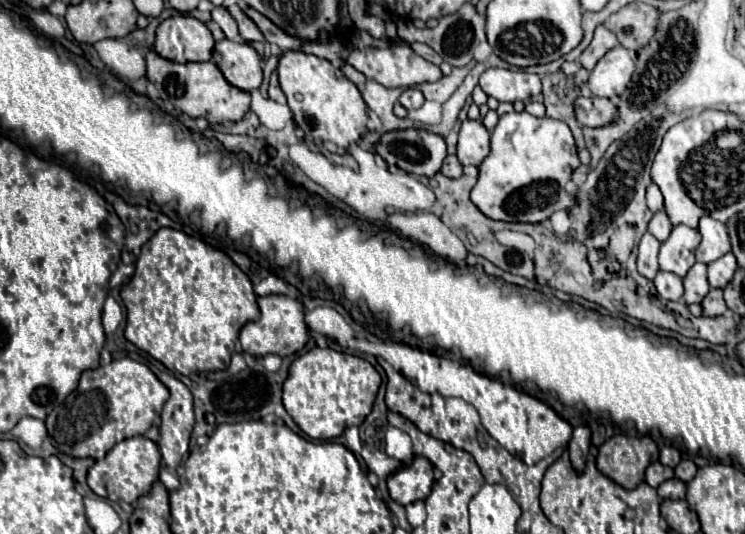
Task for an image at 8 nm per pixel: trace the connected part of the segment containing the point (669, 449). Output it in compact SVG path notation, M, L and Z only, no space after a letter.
M664 446L660 450L660 462L664 466L676 466L680 462L680 452L674 446Z

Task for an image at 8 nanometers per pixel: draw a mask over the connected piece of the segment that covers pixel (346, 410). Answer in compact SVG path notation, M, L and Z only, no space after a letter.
M316 346L290 364L282 402L302 432L314 440L332 440L348 426L364 422L372 410L380 382L380 374L368 360Z

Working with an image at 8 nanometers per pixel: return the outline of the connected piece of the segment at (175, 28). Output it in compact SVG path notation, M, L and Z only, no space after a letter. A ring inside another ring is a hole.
M172 16L156 30L156 52L178 63L208 62L214 50L212 32L192 16Z

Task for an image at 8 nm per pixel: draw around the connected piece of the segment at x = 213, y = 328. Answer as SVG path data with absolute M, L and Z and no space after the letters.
M160 228L142 246L142 254L136 262L136 272L132 280L120 290L120 298L128 314L124 336L134 346L162 362L168 370L180 372L184 376L192 372L226 370L240 328L260 316L256 294L248 276L224 252L172 228Z

